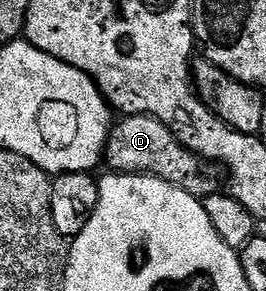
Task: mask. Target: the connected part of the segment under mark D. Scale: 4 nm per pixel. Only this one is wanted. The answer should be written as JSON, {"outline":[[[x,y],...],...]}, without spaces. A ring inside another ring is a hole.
{"outline":[[[136,115],[135,117],[123,116],[121,120],[119,125],[117,122],[111,128],[104,154],[105,164],[107,166],[110,164],[115,174],[155,177],[164,183],[172,183],[172,187],[180,187],[180,191],[188,191],[188,195],[199,199],[219,192],[219,166],[188,151],[188,147],[184,147],[176,139],[173,131],[164,123],[160,123],[160,119]]]}

